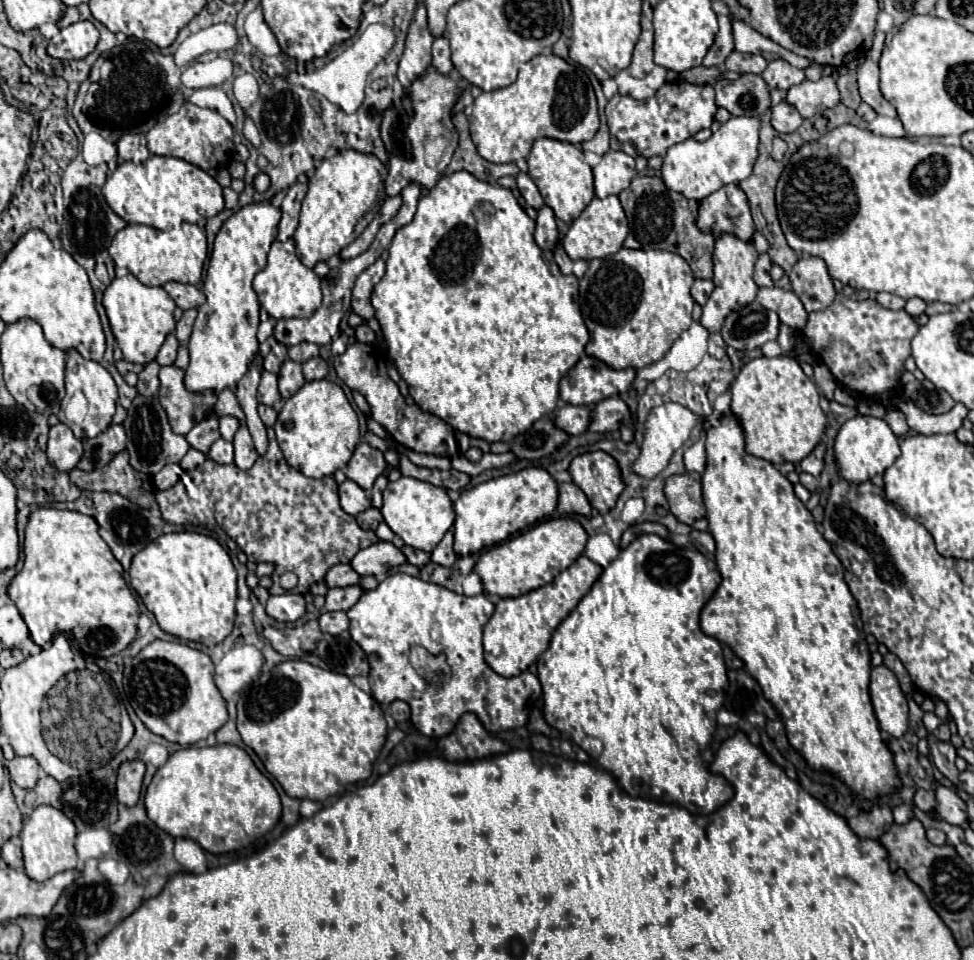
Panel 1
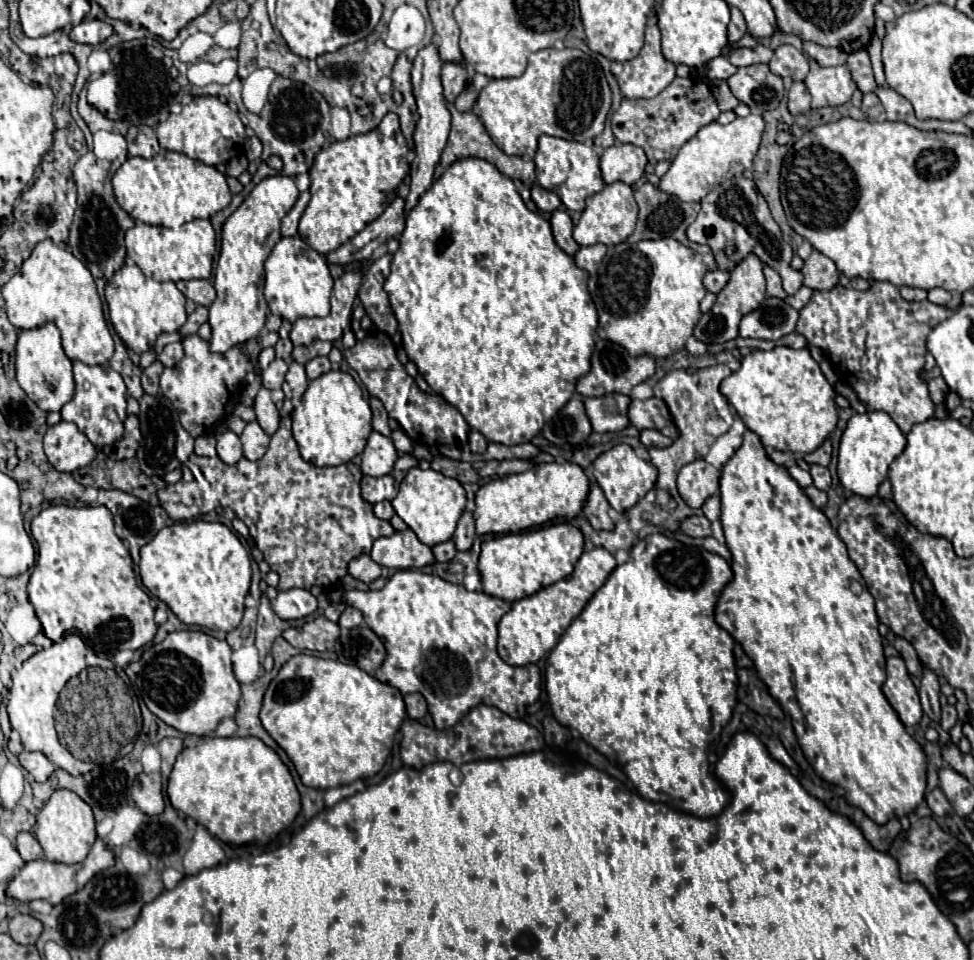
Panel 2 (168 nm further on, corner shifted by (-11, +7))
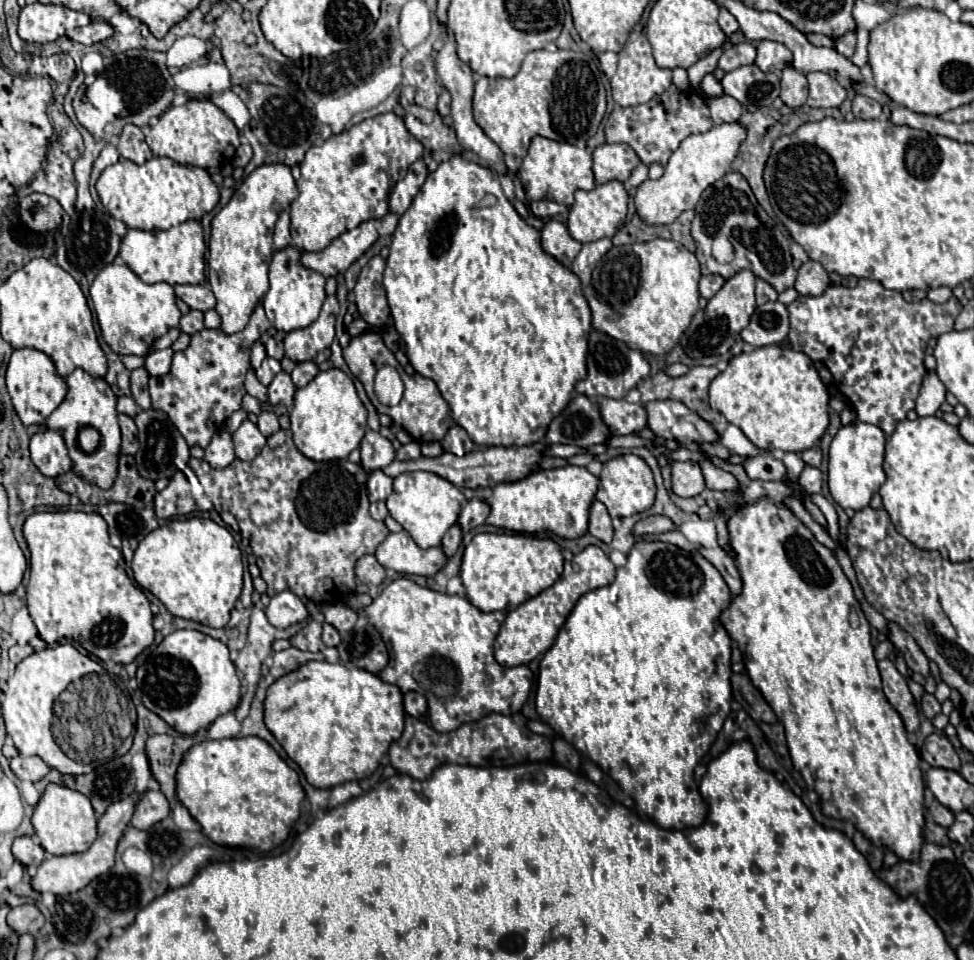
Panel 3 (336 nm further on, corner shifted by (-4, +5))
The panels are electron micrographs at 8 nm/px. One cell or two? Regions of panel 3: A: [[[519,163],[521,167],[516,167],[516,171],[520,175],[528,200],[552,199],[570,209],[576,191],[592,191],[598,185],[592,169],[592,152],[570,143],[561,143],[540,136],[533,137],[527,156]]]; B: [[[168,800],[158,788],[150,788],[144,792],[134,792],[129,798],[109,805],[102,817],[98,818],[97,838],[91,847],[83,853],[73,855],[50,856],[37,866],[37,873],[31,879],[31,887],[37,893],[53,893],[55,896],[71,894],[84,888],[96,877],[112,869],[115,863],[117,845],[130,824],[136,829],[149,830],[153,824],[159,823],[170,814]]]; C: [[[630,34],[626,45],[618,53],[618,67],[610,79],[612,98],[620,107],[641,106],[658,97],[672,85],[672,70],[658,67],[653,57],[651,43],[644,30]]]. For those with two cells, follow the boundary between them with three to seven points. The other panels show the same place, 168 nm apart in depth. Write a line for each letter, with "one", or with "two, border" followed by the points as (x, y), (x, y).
A: one
B: two, border (142, 792), (134, 804), (130, 823)
C: one

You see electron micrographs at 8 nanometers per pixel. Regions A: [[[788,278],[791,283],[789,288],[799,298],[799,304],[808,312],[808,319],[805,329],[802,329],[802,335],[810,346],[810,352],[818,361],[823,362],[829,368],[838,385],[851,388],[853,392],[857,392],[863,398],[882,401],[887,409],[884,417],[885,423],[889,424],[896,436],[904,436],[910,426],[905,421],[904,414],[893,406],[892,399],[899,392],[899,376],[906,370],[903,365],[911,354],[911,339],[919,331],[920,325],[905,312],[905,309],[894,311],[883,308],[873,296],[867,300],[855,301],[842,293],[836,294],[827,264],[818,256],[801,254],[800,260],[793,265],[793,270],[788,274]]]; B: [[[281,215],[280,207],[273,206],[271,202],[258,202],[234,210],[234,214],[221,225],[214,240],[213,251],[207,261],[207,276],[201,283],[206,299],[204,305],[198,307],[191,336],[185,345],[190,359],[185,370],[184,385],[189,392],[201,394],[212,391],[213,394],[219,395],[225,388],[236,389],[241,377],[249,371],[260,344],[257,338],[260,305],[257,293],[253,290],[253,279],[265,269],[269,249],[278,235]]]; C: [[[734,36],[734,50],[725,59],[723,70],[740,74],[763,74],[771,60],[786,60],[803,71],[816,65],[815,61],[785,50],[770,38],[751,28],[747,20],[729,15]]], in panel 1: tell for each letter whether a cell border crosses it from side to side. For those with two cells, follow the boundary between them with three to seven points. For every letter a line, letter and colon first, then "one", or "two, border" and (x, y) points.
A: two, border (836, 294), (834, 300), (827, 307), (808, 313)
B: one
C: two, border (734, 50), (759, 53), (767, 61)

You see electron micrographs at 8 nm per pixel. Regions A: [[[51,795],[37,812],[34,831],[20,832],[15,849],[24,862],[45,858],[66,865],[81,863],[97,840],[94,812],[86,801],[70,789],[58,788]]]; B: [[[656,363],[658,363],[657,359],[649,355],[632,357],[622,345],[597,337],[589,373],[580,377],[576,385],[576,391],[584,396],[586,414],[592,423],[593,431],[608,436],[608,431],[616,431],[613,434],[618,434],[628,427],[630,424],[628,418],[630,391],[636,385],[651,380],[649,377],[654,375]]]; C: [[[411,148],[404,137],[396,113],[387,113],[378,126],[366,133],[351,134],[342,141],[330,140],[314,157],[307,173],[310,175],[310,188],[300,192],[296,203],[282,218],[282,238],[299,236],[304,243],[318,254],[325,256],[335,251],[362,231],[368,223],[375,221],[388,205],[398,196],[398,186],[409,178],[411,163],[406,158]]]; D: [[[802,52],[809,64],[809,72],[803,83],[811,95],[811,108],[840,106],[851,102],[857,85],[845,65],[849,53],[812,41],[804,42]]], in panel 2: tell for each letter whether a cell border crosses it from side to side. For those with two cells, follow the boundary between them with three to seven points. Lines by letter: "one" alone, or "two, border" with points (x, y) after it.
A: two, border (34, 831), (34, 836), (39, 842), (45, 857)
B: two, border (628, 395), (620, 392), (607, 392), (601, 396), (584, 398)
C: two, border (309, 190), (309, 199), (298, 222), (297, 235)
D: two, border (807, 56), (811, 56), (824, 66), (844, 64)

